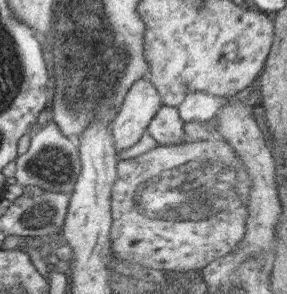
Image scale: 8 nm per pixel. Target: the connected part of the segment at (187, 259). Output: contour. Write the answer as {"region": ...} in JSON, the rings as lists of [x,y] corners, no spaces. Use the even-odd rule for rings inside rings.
{"region":[[[184,141],[180,144],[157,145],[157,147],[145,152],[137,158],[130,160],[120,159],[116,166],[118,179],[112,185],[113,222],[111,226],[111,242],[114,243],[114,254],[122,260],[126,259],[138,264],[139,269],[155,268],[156,270],[170,271],[200,271],[208,266],[216,258],[231,257],[244,243],[247,234],[246,220],[249,209],[247,207],[248,195],[250,195],[250,177],[245,172],[244,166],[232,148],[225,141]]]}

